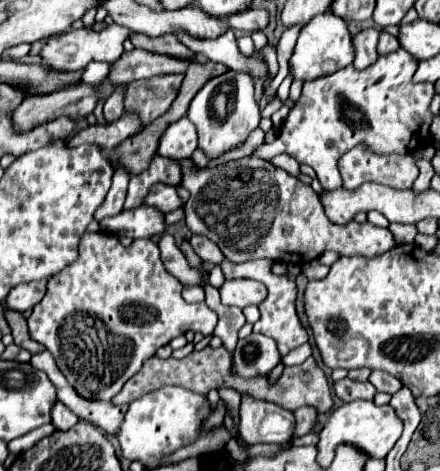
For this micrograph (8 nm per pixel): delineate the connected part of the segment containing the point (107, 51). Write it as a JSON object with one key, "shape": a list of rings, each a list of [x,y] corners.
{"shape":[[[116,23],[106,25],[100,33],[86,29],[86,27],[72,29],[58,39],[50,39],[48,45],[40,51],[40,55],[44,57],[46,65],[52,65],[58,71],[80,71],[90,61],[108,61],[108,63],[118,61],[122,55],[122,43],[124,43],[124,39],[128,39],[128,35],[130,35],[130,29],[120,27]]]}

